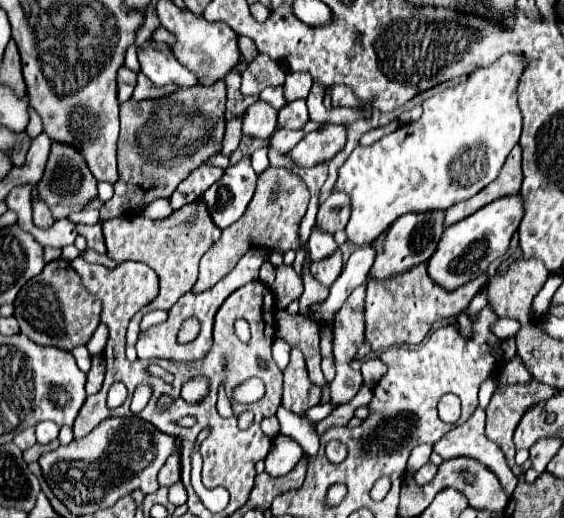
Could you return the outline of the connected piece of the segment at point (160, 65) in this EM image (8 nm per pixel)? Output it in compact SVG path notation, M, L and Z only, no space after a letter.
M151 44L147 48L139 48L139 64L141 72L155 84L155 86L167 86L177 84L181 88L195 86L197 78L177 62L177 58L165 48L165 44Z

